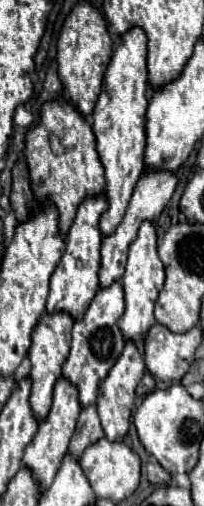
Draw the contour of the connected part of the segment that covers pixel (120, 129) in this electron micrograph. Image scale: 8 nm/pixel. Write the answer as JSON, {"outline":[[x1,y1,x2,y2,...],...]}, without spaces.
{"outline":[[130,27,124,35,120,35,108,69,102,81,102,93,94,107,94,135,98,143,98,155,106,171,106,195,108,209,100,217,102,235,110,233,118,221,122,221,122,213,130,201,130,193,138,177,144,173,144,151,146,151,146,109,148,109,148,37,142,27]]}

